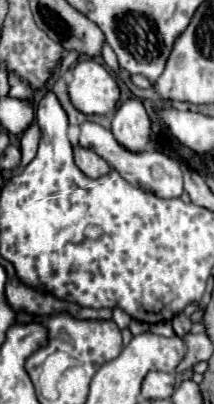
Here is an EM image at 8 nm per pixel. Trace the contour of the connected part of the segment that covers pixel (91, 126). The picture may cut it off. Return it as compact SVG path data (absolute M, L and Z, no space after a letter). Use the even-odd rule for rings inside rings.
M84 122L80 126L80 144L84 148L94 150L98 156L102 156L114 170L118 170L118 174L128 180L130 184L134 184L136 188L142 188L158 198L182 198L184 194L184 178L182 178L182 170L180 164L174 162L174 158L166 158L164 154L158 154L156 150L148 150L148 152L130 152L126 150L122 144L116 142L114 134L94 122Z

